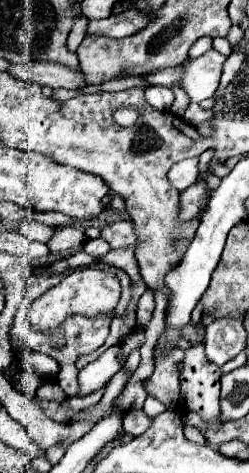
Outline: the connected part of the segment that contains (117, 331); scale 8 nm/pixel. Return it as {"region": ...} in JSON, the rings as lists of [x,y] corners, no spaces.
{"region":[[[130,307],[130,311],[126,311],[124,317],[114,317],[114,319],[112,319],[112,329],[110,329],[110,335],[108,335],[106,343],[104,343],[98,351],[94,351],[92,355],[78,359],[76,365],[78,365],[78,367],[84,367],[84,365],[92,363],[92,361],[98,359],[98,357],[108,349],[108,347],[122,343],[122,339],[126,339],[126,335],[132,333],[134,327],[136,327],[136,307]]]}

